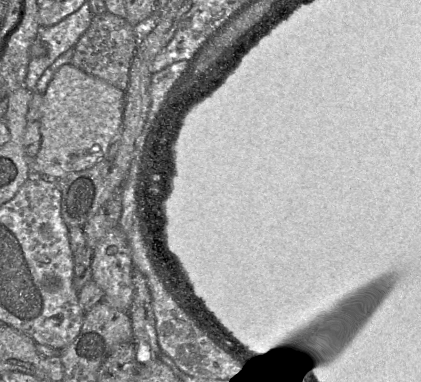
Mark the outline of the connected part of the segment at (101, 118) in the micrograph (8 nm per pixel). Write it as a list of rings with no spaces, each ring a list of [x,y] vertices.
[[[71,64],[54,74],[43,94],[40,151],[31,160],[31,170],[56,181],[68,174],[89,169],[102,160],[123,125],[125,91],[89,75]]]

